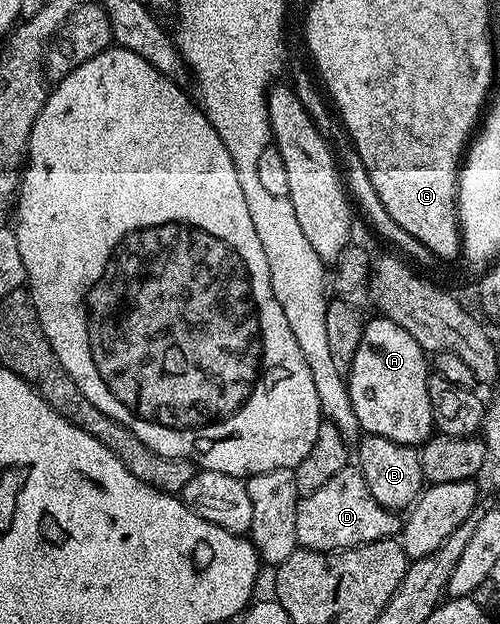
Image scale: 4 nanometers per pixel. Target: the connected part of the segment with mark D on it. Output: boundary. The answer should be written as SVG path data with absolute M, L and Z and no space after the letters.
M348 466L337 470L337 474L333 474L333 478L329 478L329 482L325 482L325 486L320 486L319 489L313 490L313 494L302 497L297 506L297 545L300 549L308 552L342 552L344 548L357 548L360 544L368 544L374 540L386 540L388 538L395 538L400 535L401 520L394 512L390 512L385 506L381 506L377 502L377 498L373 498L373 494L369 494L369 486L365 482L365 478L361 474L358 466Z

